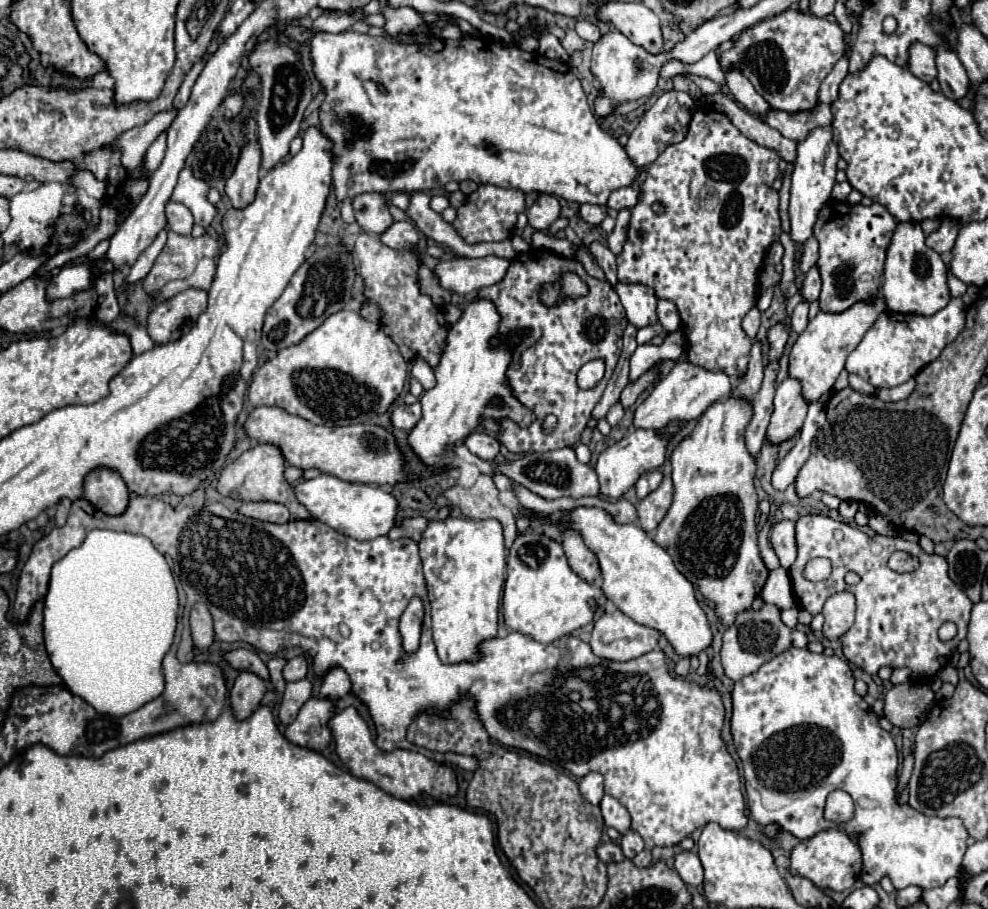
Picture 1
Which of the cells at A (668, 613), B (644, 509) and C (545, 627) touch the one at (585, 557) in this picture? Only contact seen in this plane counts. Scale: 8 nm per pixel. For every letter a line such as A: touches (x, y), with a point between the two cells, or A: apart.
A: touches (587, 547)
B: apart
C: touches (572, 569)

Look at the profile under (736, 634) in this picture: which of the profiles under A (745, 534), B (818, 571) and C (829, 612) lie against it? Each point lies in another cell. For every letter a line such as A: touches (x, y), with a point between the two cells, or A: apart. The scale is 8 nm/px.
A: touches (738, 615)
B: apart
C: apart

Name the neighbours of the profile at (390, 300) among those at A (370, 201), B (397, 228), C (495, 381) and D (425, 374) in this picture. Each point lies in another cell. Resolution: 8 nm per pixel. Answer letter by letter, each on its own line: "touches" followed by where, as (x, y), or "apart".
A: touches (368, 232)
B: touches (390, 246)
C: touches (442, 347)
D: touches (424, 360)

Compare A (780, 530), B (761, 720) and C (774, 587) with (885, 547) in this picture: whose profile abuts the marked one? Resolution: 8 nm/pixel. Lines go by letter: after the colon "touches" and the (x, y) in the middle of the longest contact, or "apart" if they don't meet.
A: touches (795, 545)
B: touches (846, 660)
C: touches (791, 587)

